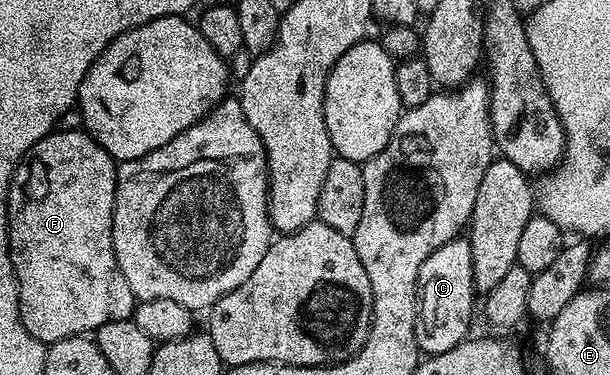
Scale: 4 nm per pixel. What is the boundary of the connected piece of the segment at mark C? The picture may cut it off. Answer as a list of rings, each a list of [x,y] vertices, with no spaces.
[[[457,237],[446,245],[434,249],[426,261],[422,261],[422,269],[416,282],[416,320],[414,321],[414,337],[418,341],[421,352],[425,356],[446,353],[446,349],[454,349],[454,345],[469,338],[468,326],[472,323],[472,310],[478,307],[478,292],[474,281],[474,261],[470,253],[467,238]]]

